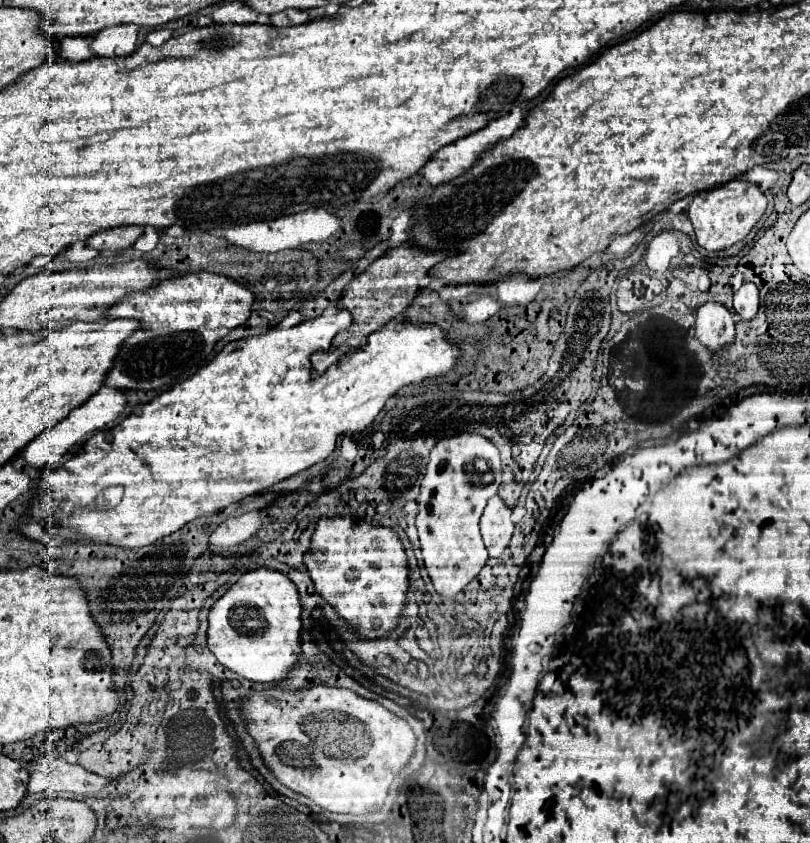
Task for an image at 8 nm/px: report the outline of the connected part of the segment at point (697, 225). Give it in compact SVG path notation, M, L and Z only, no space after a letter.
M731 180L719 188L697 192L687 208L687 216L693 222L699 246L717 252L743 240L751 232L751 228L761 220L765 208L767 208L767 198L757 184L747 180Z

